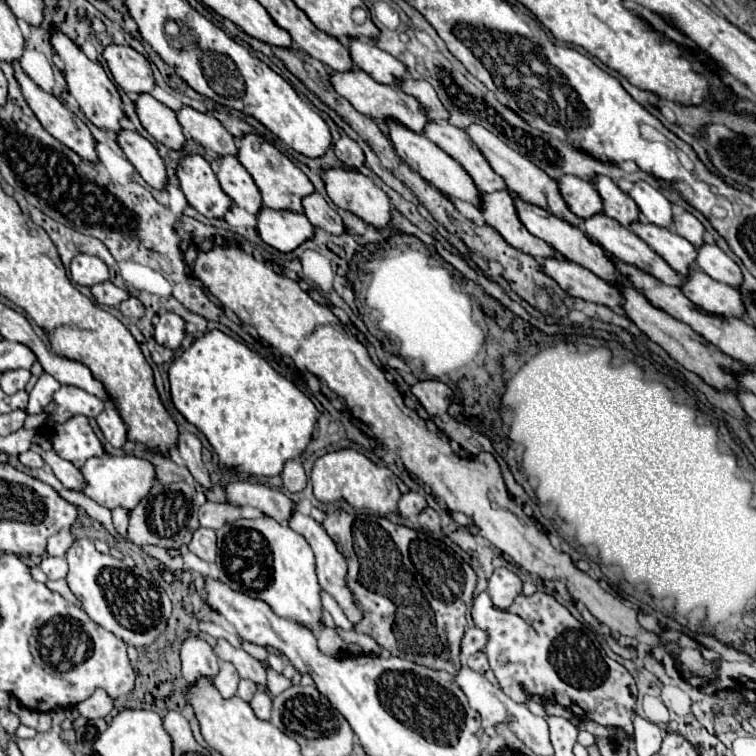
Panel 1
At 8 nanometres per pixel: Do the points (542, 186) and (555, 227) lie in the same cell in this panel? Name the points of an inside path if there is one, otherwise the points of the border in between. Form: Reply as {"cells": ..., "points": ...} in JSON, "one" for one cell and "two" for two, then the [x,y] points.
{"cells":"two","points":[[528,204],[537,205],[539,208],[545,209],[545,212],[553,213],[553,216],[557,216],[557,218],[565,220],[567,224],[575,226]]}

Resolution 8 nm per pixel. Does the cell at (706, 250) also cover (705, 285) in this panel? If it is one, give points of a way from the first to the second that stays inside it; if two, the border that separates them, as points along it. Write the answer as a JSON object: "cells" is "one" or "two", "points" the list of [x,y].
{"cells":"two","points":[[696,267],[711,276],[713,280],[739,289]]}

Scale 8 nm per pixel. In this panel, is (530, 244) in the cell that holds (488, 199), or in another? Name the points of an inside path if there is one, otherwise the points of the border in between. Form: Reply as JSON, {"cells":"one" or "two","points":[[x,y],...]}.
{"cells":"one","points":[[514,238]]}

